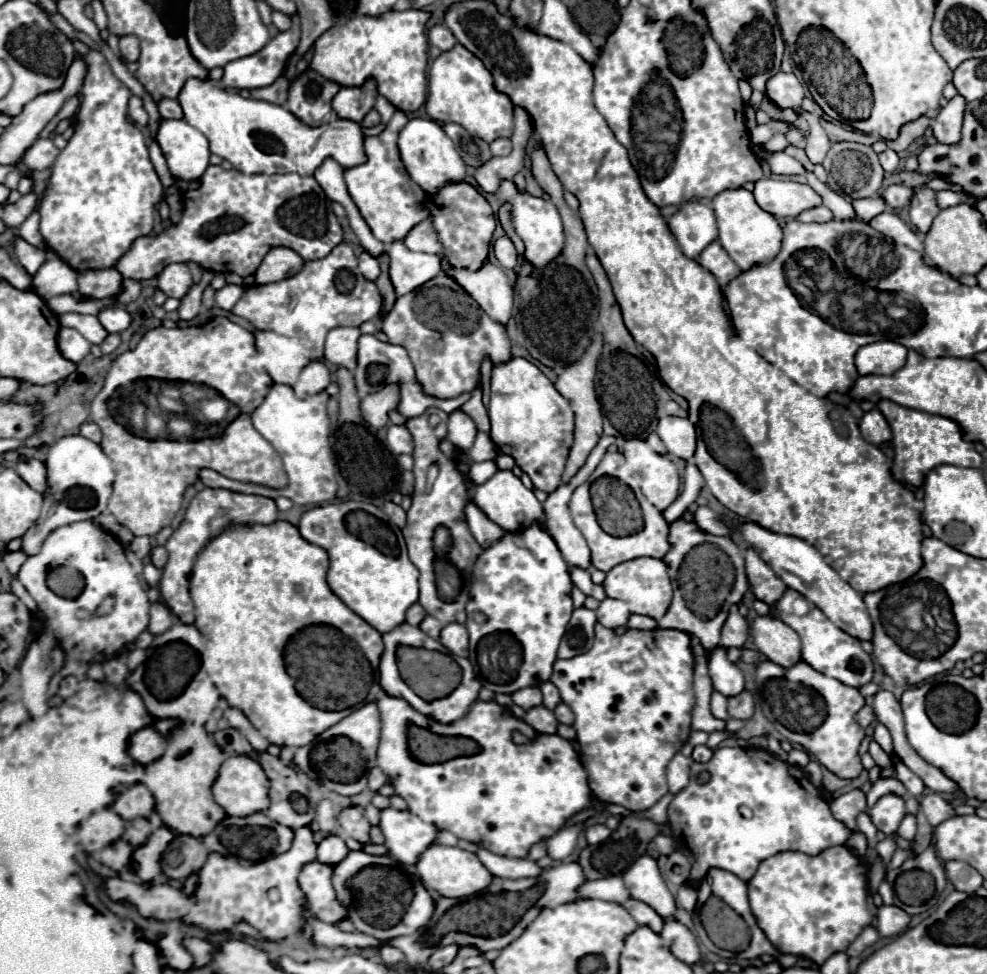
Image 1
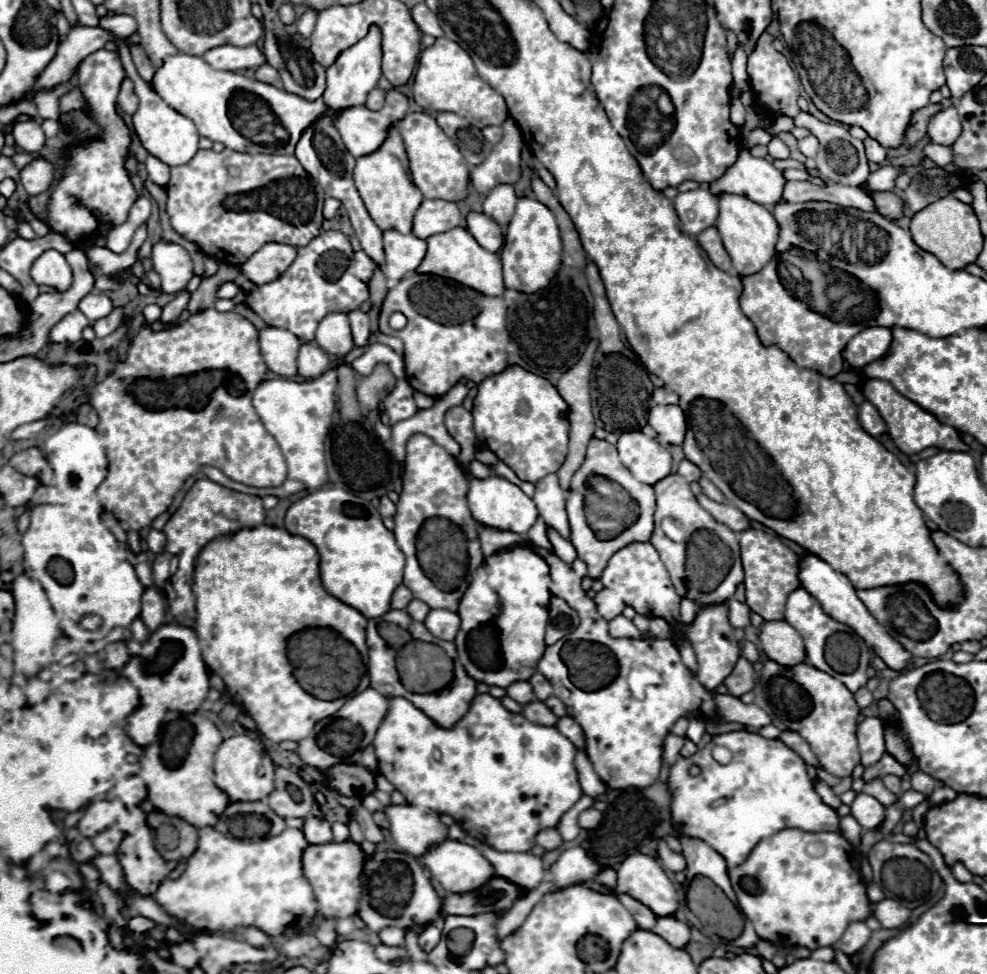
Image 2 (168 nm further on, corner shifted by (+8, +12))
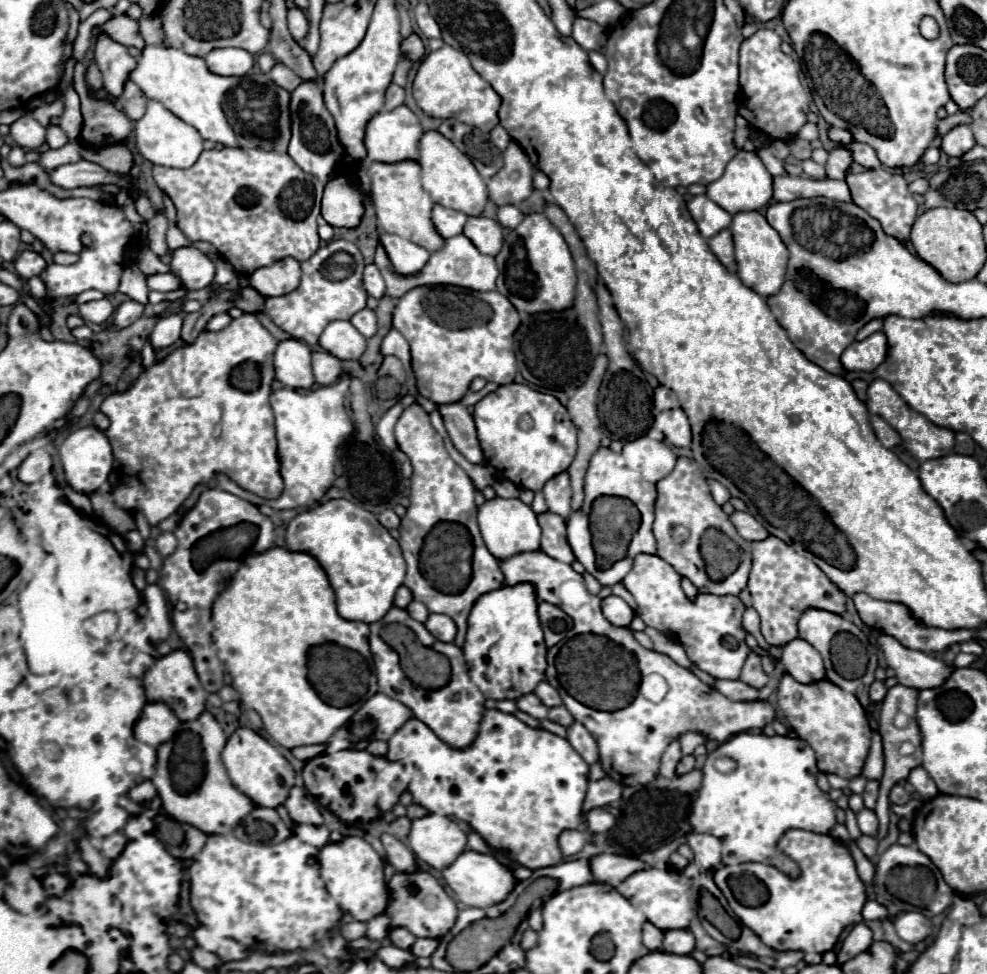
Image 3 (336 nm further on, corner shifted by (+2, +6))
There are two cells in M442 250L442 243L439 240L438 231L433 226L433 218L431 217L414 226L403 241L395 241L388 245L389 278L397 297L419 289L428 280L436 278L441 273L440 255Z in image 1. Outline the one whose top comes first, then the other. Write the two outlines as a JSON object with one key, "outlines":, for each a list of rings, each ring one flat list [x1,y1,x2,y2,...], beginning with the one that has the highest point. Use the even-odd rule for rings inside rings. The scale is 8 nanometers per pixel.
{"outlines":[[[429,217,414,226,404,238,403,243,409,250,427,254,441,255,443,250,438,231,433,226,433,218]],[[395,241,387,247,389,257,389,278,394,291,399,296,409,294,425,285,428,280,441,273,441,257,436,254,414,252]]]}

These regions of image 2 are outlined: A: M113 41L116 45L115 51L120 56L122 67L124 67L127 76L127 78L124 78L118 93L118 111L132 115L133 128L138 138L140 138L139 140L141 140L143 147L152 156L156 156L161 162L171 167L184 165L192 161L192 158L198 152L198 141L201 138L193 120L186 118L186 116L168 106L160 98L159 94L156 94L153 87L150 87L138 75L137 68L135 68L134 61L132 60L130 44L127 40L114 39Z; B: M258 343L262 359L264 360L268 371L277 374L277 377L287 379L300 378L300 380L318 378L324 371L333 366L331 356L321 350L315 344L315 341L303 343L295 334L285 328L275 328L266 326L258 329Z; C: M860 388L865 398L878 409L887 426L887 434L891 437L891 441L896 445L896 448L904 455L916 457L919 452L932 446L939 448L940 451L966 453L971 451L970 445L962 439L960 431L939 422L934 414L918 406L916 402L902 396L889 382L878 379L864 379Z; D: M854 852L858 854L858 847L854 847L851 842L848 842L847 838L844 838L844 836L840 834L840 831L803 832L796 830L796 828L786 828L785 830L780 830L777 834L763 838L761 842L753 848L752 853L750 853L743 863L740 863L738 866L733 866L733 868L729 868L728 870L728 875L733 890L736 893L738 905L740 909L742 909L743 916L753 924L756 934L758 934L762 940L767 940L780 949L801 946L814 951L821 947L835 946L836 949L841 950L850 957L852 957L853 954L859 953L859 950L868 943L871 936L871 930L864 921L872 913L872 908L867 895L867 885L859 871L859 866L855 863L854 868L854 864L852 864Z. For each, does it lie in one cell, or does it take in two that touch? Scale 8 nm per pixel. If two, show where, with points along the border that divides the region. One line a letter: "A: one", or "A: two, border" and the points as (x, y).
A: two, border (127, 76), (132, 82), (138, 99), (138, 105), (133, 115)
B: two, border (302, 342), (296, 356), (296, 374), (298, 377)
C: one
D: two, border (863, 921), (853, 921), (843, 931), (835, 946)

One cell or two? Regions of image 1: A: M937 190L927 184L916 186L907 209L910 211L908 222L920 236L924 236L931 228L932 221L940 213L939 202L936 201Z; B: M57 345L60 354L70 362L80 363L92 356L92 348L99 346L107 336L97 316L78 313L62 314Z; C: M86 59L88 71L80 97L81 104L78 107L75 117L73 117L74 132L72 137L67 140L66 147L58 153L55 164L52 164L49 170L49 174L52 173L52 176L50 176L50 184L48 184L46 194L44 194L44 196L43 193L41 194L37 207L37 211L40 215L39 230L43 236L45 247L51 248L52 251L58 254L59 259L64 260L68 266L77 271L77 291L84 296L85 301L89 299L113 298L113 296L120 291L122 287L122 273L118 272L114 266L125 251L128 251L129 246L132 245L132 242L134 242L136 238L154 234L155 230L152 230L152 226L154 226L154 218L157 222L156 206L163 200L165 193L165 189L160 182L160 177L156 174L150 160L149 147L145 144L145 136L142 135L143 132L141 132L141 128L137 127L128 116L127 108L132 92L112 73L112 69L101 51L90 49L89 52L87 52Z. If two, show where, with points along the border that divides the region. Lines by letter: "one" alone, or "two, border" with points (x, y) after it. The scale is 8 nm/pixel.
A: one
B: two, border (61, 327), (68, 326), (77, 329), (93, 346)
C: two, border (113, 268), (86, 269), (77, 273)

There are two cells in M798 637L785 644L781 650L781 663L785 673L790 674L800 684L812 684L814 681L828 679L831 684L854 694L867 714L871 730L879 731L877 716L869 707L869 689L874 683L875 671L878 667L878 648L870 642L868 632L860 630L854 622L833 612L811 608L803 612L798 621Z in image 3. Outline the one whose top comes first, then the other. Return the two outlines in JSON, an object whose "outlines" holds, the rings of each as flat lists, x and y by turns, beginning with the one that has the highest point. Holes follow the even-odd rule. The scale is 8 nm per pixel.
{"outlines":[[[815,608,803,612,800,621,798,621,798,629,798,637,820,652,826,667,826,679,849,694,854,694,867,714,871,730,879,731,877,716,875,712,872,716,869,708,873,706,869,698,869,689,874,683,874,672,878,667,878,648,870,642,868,632,866,634,862,632,854,622,846,617]],[[796,637,781,650,781,663,785,673,800,684,812,684,826,679,826,667,820,652,805,640]]]}

